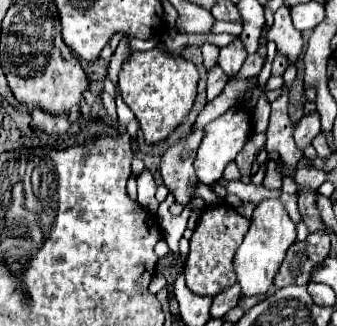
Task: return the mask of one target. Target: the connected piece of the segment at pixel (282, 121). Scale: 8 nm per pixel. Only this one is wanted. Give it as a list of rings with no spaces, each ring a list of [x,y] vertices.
[[[281,87],[281,95],[271,103],[271,121],[267,129],[267,149],[277,149],[279,157],[285,161],[289,171],[285,175],[293,177],[293,167],[301,159],[301,151],[295,147],[293,141],[293,125],[287,117],[287,103],[289,103],[289,87]]]

